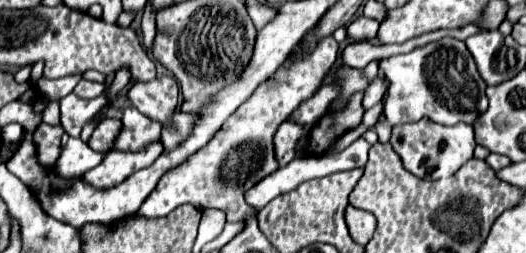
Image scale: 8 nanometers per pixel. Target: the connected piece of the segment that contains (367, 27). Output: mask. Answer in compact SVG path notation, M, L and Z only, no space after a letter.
M359 16L355 18L349 28L347 28L347 34L353 38L353 40L373 40L377 36L377 28L379 28L379 22L375 18L367 18L367 16Z

